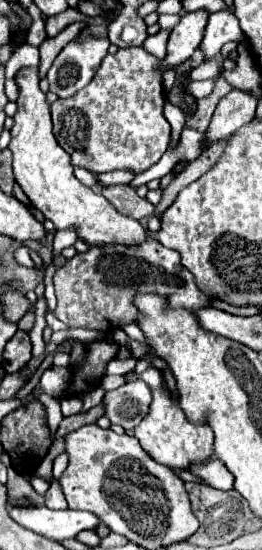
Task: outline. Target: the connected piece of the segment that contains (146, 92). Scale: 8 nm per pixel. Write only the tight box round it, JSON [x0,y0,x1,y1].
[52,46,172,174]

